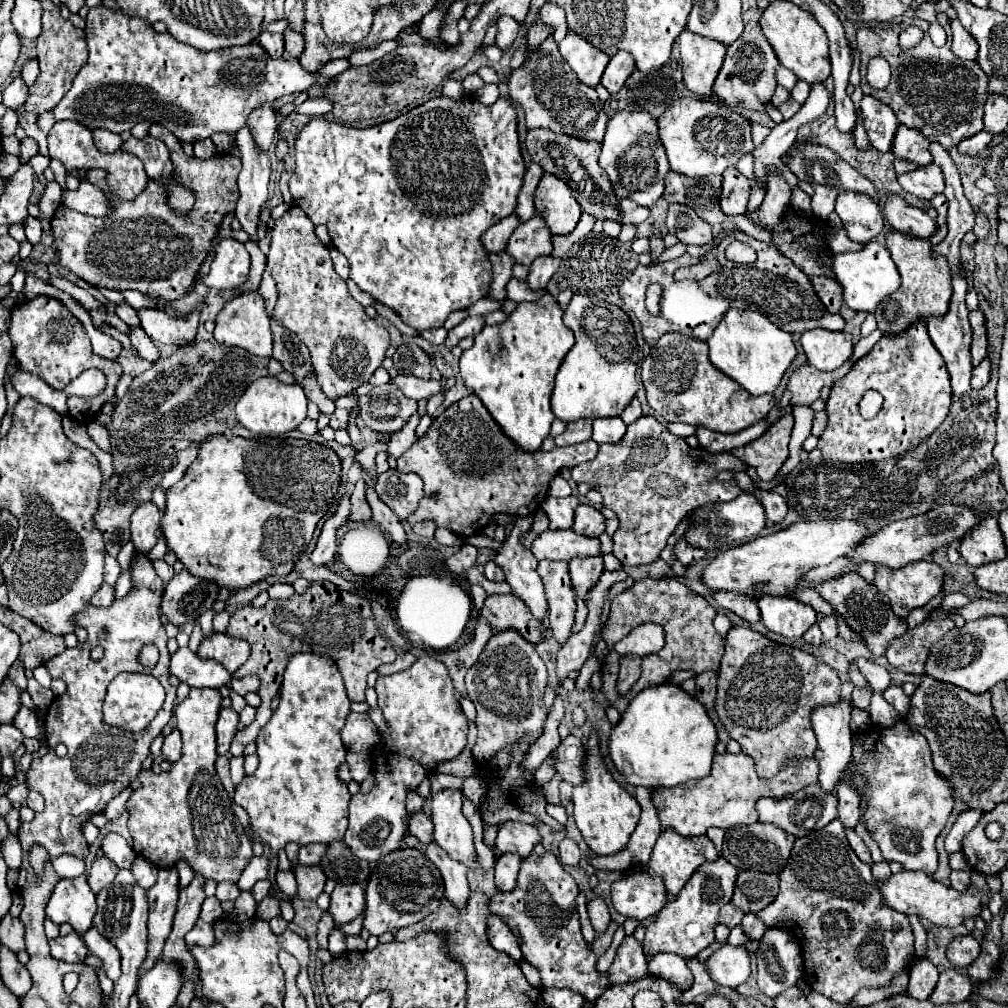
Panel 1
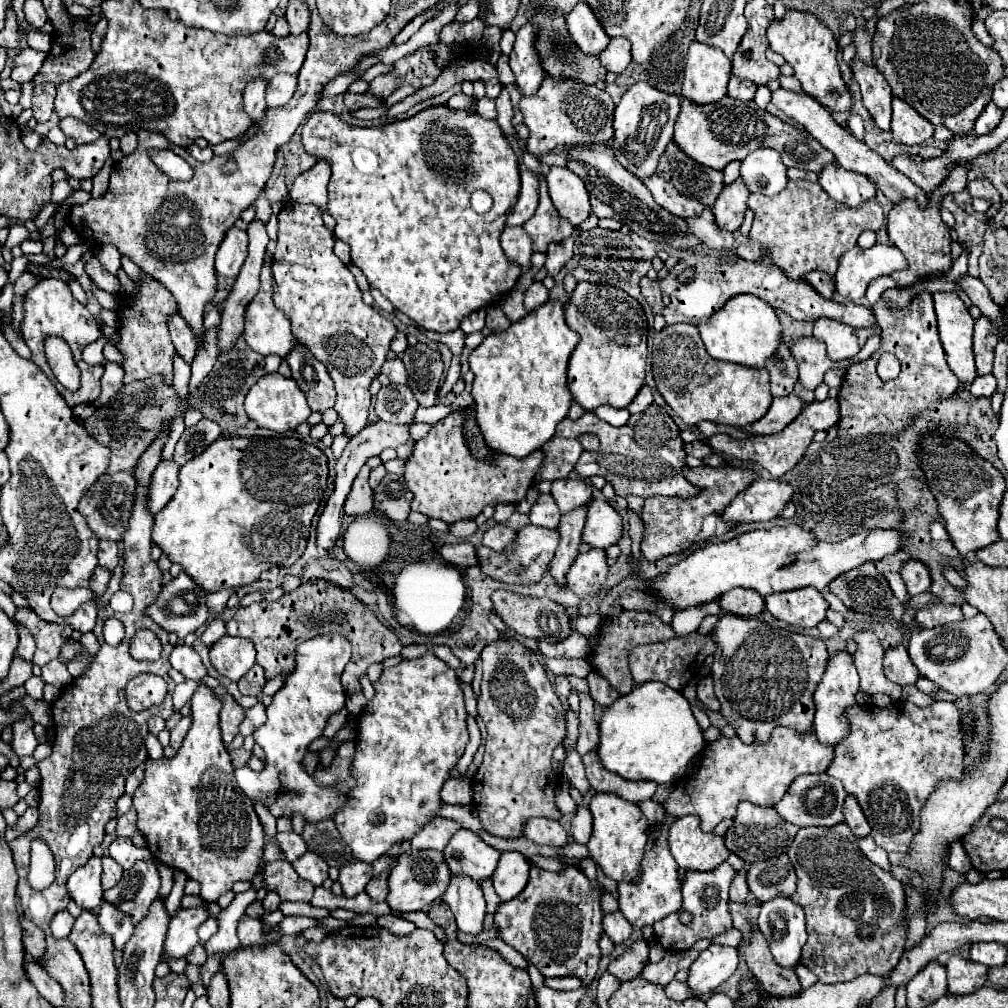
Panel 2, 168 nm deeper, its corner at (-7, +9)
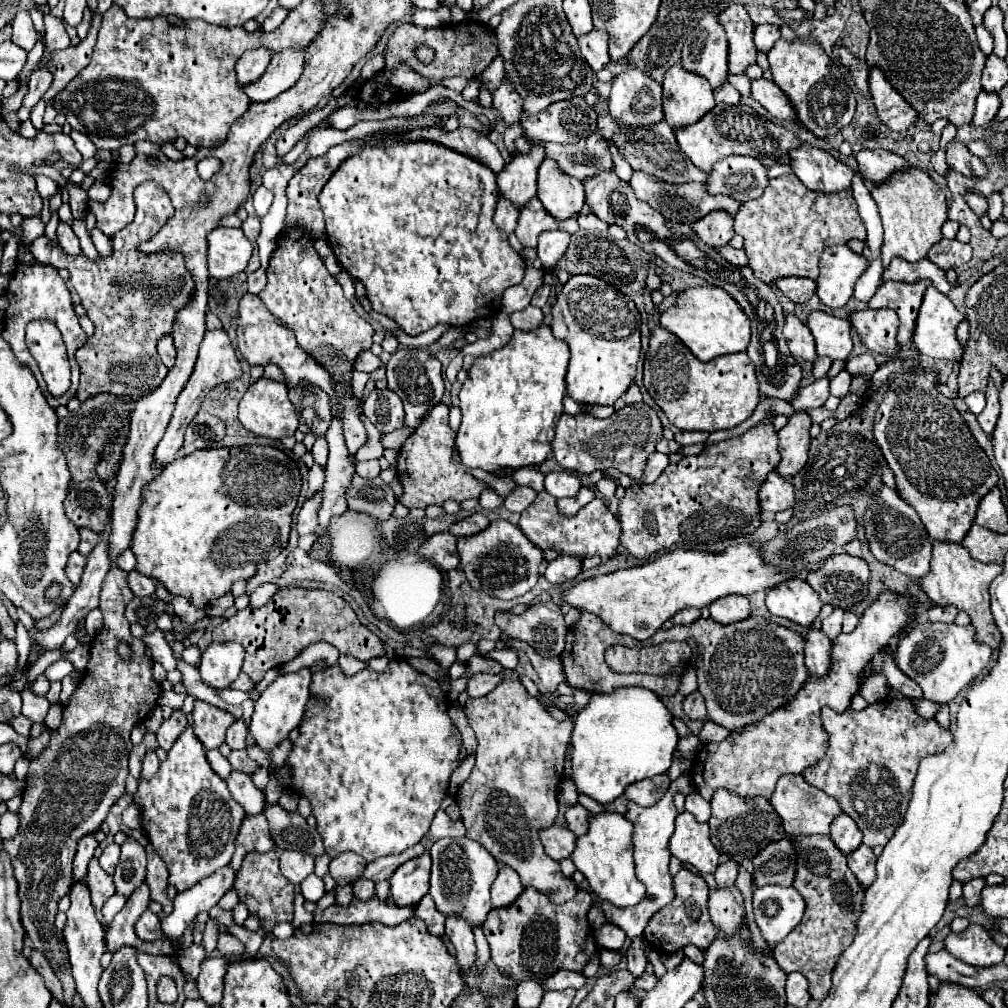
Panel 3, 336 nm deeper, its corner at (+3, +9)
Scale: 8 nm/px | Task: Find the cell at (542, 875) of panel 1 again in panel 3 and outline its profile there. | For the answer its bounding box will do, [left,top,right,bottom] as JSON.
[484,886,598,984]

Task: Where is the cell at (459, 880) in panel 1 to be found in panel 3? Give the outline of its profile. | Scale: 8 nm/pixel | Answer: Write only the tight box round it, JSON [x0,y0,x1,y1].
[446,914,476,970]

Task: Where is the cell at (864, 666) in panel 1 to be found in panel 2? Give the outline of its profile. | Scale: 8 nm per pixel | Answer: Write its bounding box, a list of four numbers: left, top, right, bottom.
[884,644,920,686]

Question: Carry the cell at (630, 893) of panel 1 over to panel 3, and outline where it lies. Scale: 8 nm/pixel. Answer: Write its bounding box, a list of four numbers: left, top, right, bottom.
[592,776,692,938]

